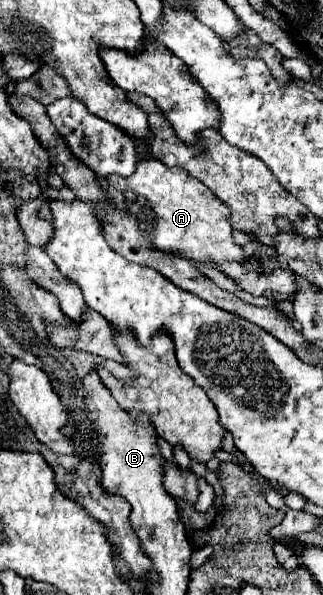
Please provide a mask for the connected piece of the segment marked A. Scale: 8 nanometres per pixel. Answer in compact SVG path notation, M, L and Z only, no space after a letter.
M142 160L134 176L122 180L122 176L108 176L108 184L114 184L118 190L132 190L138 196L144 196L154 208L154 232L152 244L158 250L168 254L180 254L210 268L218 268L226 262L248 262L250 256L244 254L244 248L232 238L230 208L218 200L202 182L196 182L180 168L168 168L160 160Z

